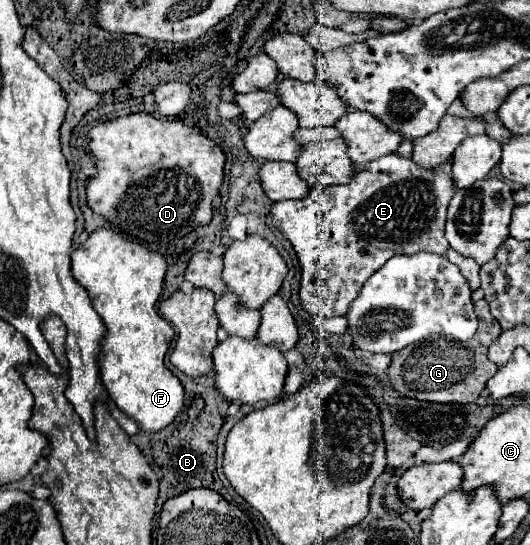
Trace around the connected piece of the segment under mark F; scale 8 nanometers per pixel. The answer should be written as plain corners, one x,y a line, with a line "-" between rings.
112,229
94,231
78,249
72,251
72,277
88,291
92,299
92,307
100,313
102,323
106,325
106,335
102,337
102,349
98,353
98,369
100,379
116,403
116,407
132,417
136,425
146,433
158,433
168,427
178,411
184,405
184,387
180,379
164,365
164,355
174,337
174,329
168,321
164,321
156,311
156,301
162,293
166,259
146,247
128,241
122,233
114,233

